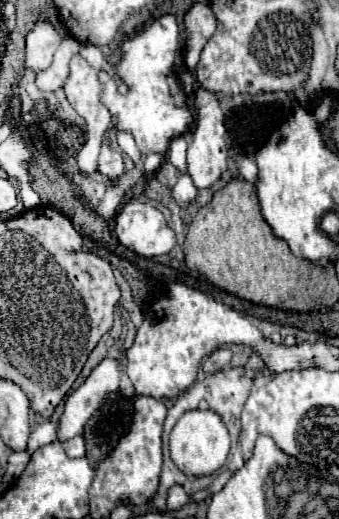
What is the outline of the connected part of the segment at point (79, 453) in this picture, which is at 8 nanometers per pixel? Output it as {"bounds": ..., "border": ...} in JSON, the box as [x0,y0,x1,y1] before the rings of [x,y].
{"bounds":[64,437,84,459],"border":[[[72,437],[64,443],[64,451],[68,457],[76,459],[76,457],[84,457],[84,439],[82,437]]]}

